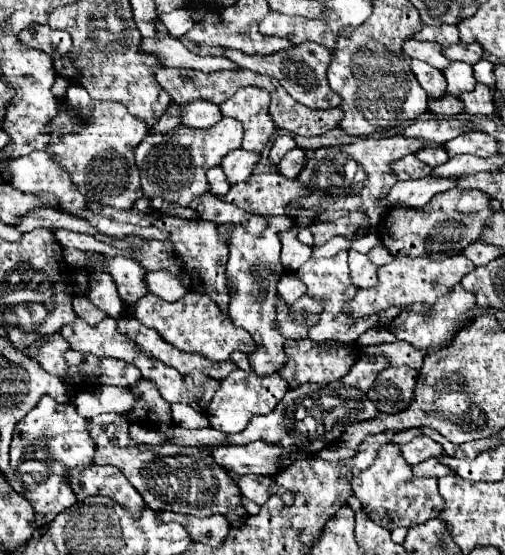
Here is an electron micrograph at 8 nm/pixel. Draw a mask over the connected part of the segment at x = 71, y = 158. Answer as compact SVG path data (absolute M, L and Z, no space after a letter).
M69 85L67 101L73 105L75 115L81 119L81 131L63 133L53 131L47 151L53 153L63 167L71 173L77 189L95 203L109 205L113 209L131 209L133 203L143 195L139 185L139 171L133 163L135 147L145 139L149 127L141 119L129 115L127 107L117 101L95 101L81 85Z

